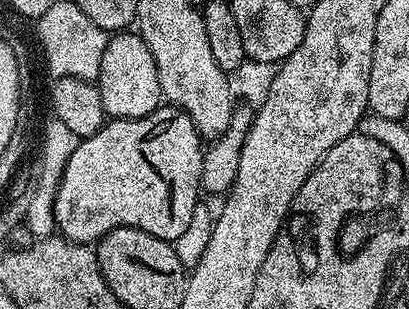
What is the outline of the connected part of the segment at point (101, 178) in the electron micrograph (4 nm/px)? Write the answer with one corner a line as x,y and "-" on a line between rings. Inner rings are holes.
162,104
159,105
157,110
153,110
151,114
143,118
115,118
107,121
95,134
81,139
78,147
72,152
72,156
68,156
68,164
64,168
62,179
58,181
58,190
54,194
54,225
57,233
68,242
94,244
97,243
98,239
105,236
109,230
127,226
128,228
140,228
152,236
162,238
165,242
173,244
188,224
191,223
193,209
200,201
203,153
204,142
198,133
198,129
194,126
194,121
176,106

